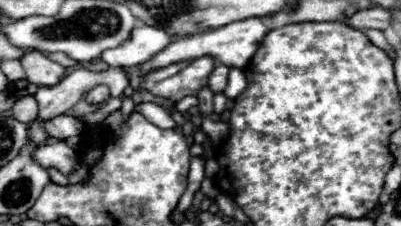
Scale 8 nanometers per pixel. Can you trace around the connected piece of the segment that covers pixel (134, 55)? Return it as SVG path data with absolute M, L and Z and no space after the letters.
M140 25L136 27L136 31L132 31L132 37L126 39L120 47L104 51L102 59L108 65L122 65L122 67L140 65L148 61L152 55L156 55L158 51L162 51L170 41L176 39L172 39L172 35L168 35L166 31Z

